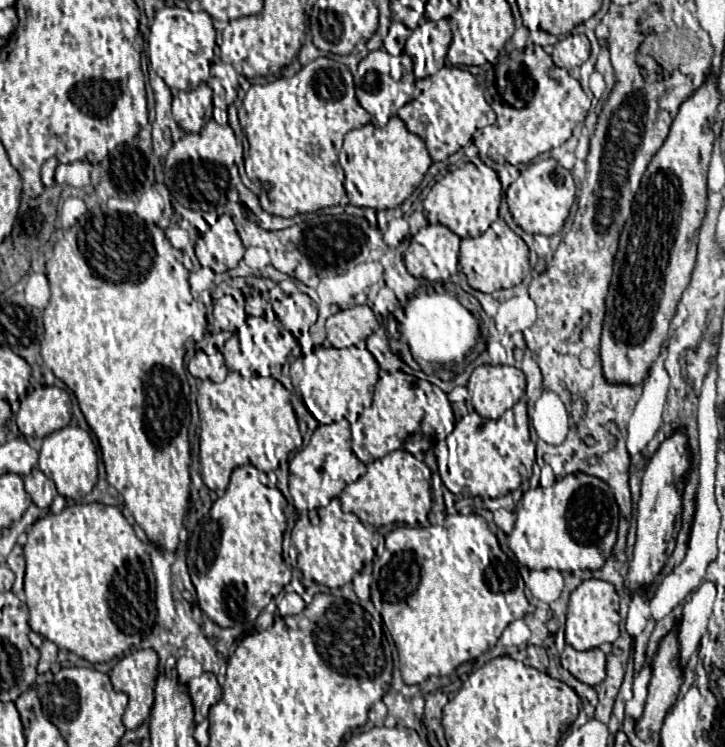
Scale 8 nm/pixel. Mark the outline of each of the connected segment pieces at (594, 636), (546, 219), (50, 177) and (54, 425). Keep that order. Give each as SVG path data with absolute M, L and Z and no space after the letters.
M584 580L572 594L566 614L566 644L576 650L590 650L602 644L612 644L618 638L618 594L610 582Z
M540 160L526 166L520 172L520 176L506 190L506 200L510 214L514 216L516 224L524 232L552 236L564 228L570 206L574 204L574 194L576 194L576 186L570 170L562 168L556 160Z
M50 158L44 166L42 166L42 182L44 186L54 186L54 170L58 166L56 158Z
M42 386L20 402L18 430L26 438L44 438L70 424L70 396L56 386Z

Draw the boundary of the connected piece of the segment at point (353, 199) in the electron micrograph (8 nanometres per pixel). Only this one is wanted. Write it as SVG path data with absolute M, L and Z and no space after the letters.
M392 116L392 120L384 128L366 124L360 130L348 132L338 156L338 164L346 174L344 188L350 204L386 210L398 208L420 186L432 160L428 156L424 140L408 132L406 124L398 116Z

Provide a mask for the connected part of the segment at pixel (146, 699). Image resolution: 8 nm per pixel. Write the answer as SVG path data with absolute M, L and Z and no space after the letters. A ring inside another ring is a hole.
M136 650L124 656L110 674L112 686L128 694L130 702L122 716L128 730L142 726L154 704L154 682L158 674L158 654L154 650Z

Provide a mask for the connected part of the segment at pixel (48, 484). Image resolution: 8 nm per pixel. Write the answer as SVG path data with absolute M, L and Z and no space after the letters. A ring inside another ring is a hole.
M34 468L28 476L24 476L24 486L26 486L26 492L30 494L32 502L38 508L48 508L52 504L52 500L58 496L52 480L48 476L44 476L38 468Z

